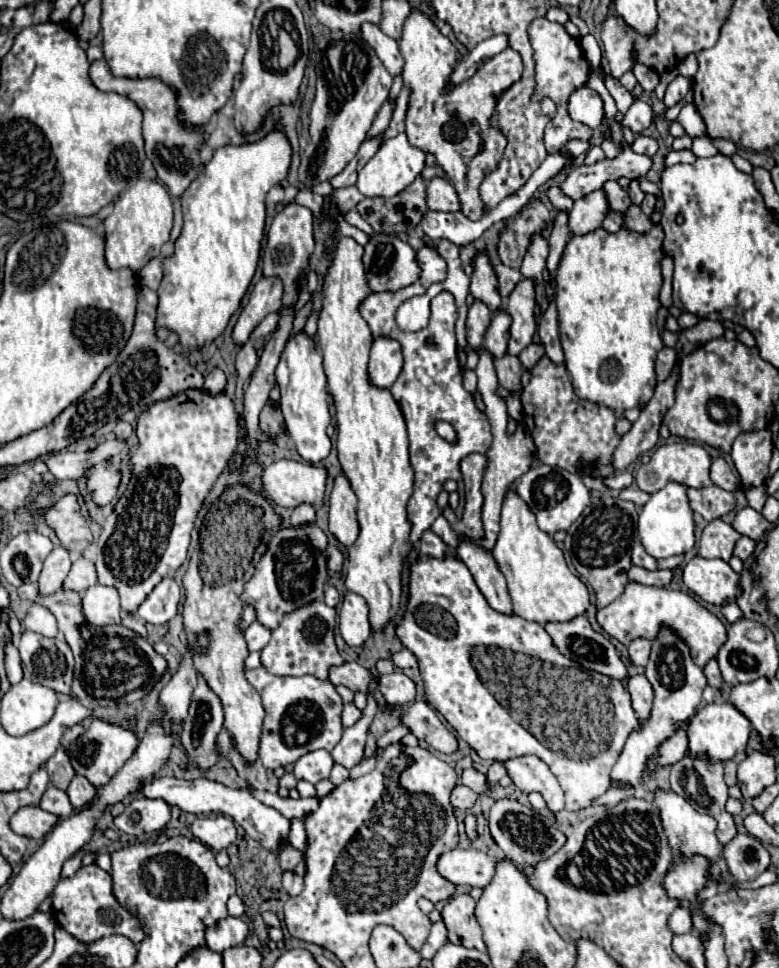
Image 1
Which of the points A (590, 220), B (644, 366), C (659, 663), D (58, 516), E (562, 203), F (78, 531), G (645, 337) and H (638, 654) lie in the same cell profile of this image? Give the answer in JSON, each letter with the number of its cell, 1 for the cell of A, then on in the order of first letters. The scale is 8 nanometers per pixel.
{"A":1,"B":2,"C":3,"D":4,"E":5,"F":4,"G":2,"H":6}

